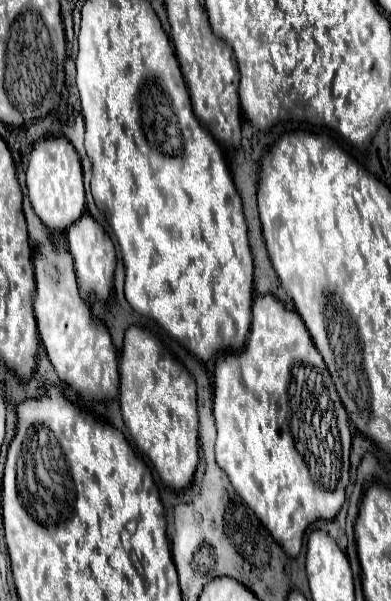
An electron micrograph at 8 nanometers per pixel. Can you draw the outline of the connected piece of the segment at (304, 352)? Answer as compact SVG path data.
M257 295L253 301L253 321L251 321L251 333L247 339L247 345L243 351L239 353L227 353L221 355L217 359L215 371L213 371L213 387L215 387L215 397L213 397L213 413L215 413L215 423L217 423L217 445L215 445L215 453L217 453L217 463L219 467L227 473L231 485L235 487L235 491L241 495L241 499L249 505L249 509L261 519L261 523L269 529L269 533L275 537L275 541L279 545L283 545L285 553L291 557L297 557L299 549L301 549L301 539L305 535L305 529L317 521L317 519L333 519L339 509L345 503L345 489L349 483L349 451L351 451L351 431L349 431L349 415L337 395L335 383L323 363L323 357L319 355L319 351L315 349L311 335L307 331L307 327L303 325L303 321L297 317L295 311L287 309L279 299L275 299L273 295Z

